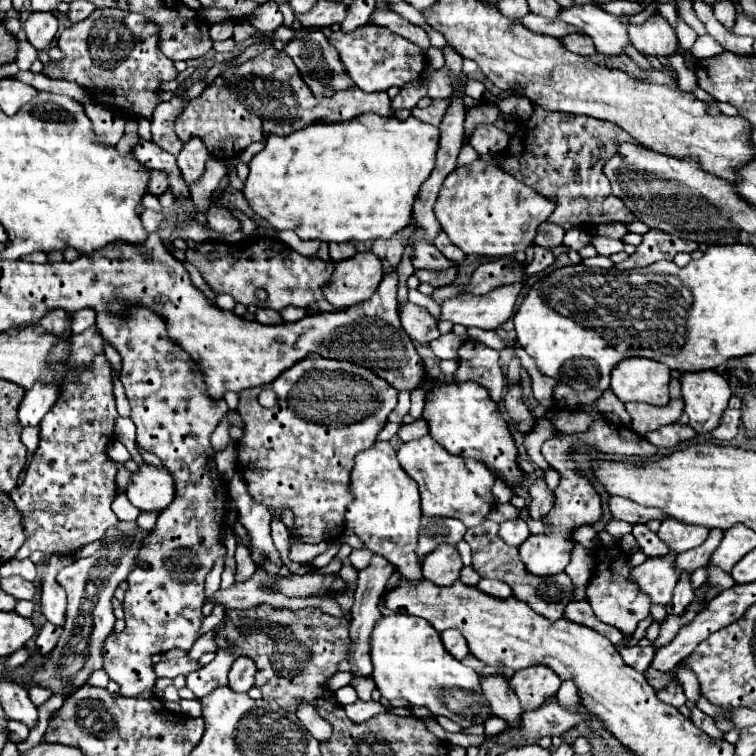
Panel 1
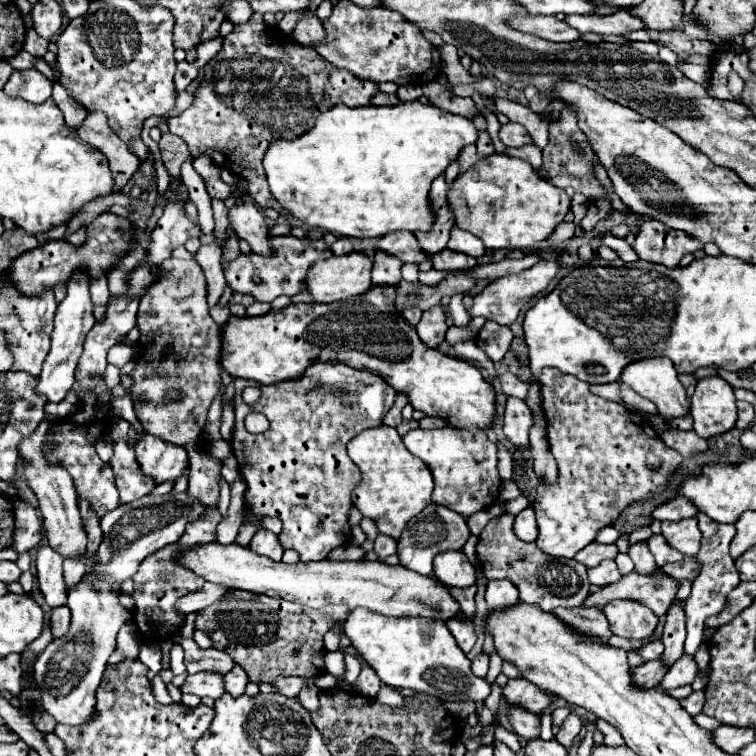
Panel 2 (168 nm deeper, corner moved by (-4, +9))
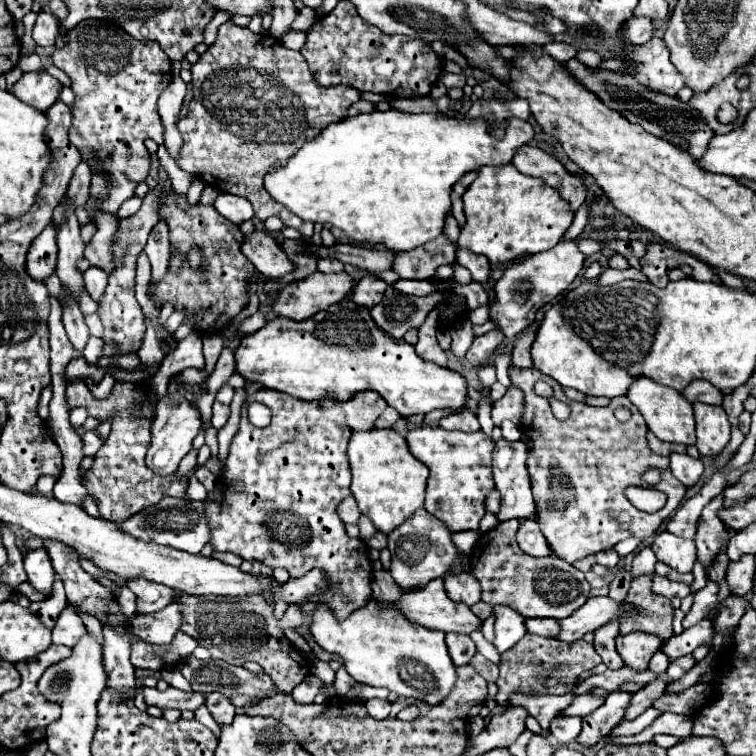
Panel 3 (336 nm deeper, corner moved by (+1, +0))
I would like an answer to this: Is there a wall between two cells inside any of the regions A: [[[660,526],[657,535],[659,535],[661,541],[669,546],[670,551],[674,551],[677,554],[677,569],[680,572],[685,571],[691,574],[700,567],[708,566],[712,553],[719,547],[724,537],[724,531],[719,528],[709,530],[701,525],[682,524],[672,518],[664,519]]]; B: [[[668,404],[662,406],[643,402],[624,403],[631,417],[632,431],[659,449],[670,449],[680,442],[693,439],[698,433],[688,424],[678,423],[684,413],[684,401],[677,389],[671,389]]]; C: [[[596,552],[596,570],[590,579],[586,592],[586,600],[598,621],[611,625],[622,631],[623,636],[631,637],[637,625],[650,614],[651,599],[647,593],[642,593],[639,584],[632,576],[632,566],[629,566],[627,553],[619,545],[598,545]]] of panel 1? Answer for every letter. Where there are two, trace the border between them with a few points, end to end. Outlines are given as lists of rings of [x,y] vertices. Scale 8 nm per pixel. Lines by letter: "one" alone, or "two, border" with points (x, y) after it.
A: two, border (710, 530), (700, 544), (677, 554)
B: two, border (677, 422), (673, 421), (668, 424), (662, 424), (643, 435)
C: one

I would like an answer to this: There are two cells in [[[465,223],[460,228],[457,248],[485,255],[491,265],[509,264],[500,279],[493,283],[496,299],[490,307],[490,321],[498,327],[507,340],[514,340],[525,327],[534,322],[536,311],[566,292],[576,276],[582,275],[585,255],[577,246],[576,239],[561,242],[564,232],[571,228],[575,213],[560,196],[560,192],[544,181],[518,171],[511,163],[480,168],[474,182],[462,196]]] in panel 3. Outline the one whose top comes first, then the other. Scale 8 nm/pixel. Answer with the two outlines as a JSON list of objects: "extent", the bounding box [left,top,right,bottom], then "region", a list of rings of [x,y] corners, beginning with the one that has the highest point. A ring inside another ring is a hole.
[{"extent":[455,163,575,265],"region":[[[511,163],[481,167],[462,201],[465,223],[455,245],[485,255],[491,265],[510,265],[528,254],[555,248],[575,218],[559,190],[521,173]]]},{"extent":[488,239,585,340],"region":[[[569,239],[548,251],[528,254],[510,263],[502,277],[493,283],[496,299],[488,305],[490,321],[507,340],[516,339],[525,327],[534,322],[538,309],[566,292],[574,278],[582,275],[584,260],[585,255],[578,250],[576,239]]]}]

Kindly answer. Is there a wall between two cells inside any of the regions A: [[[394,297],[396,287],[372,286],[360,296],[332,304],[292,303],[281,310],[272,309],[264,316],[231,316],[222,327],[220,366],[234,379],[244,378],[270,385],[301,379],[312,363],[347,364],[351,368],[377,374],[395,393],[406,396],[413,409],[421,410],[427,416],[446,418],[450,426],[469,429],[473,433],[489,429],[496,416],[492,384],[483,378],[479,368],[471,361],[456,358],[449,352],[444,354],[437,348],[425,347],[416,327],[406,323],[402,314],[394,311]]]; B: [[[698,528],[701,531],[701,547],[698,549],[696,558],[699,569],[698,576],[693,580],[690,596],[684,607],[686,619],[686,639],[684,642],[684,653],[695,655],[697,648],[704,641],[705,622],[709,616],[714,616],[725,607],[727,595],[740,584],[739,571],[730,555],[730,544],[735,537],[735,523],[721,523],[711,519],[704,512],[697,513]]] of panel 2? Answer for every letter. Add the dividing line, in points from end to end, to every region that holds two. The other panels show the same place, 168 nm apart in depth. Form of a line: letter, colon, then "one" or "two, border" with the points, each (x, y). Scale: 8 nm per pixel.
A: one
B: one

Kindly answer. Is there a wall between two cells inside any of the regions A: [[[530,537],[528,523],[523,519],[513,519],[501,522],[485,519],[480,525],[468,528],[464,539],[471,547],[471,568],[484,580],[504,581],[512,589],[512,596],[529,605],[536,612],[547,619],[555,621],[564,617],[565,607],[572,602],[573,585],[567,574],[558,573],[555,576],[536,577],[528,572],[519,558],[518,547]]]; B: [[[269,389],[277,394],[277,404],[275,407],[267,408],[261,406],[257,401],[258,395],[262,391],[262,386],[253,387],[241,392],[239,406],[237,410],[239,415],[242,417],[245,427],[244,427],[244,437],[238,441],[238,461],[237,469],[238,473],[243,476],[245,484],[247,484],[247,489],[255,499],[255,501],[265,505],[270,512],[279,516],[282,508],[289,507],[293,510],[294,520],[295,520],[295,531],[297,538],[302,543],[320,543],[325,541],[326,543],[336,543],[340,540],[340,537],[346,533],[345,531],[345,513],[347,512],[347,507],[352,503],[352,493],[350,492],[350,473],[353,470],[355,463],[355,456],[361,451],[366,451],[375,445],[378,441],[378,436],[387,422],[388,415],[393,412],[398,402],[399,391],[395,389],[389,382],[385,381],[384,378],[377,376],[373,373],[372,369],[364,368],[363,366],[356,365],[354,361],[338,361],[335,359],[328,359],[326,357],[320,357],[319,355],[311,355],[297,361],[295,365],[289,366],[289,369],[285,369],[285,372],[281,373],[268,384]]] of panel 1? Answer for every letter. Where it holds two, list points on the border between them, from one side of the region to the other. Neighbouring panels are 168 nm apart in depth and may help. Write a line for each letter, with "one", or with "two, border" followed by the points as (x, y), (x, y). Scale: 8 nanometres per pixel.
A: two, border (499, 524), (497, 534), (507, 544), (514, 545), (517, 548)
B: one

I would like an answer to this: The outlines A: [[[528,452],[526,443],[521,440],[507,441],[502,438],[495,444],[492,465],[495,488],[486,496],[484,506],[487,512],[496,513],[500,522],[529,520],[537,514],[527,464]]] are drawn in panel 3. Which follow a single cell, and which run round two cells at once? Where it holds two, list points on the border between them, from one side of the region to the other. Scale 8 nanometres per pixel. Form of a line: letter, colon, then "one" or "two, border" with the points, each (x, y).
A: two, border (495, 487), (500, 495), (500, 506), (497, 513)

